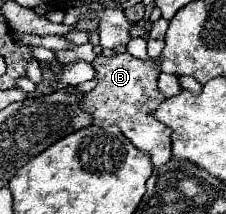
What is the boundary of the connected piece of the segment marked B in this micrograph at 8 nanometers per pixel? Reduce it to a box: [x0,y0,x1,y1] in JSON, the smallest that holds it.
[83,53,171,169]

